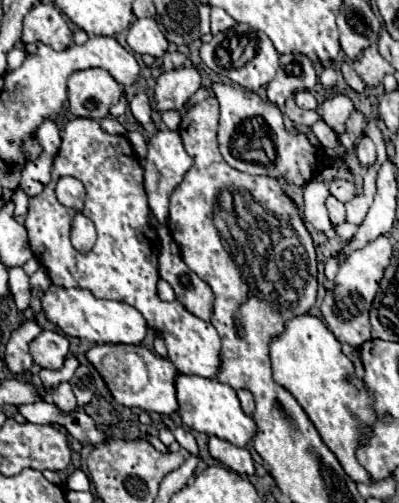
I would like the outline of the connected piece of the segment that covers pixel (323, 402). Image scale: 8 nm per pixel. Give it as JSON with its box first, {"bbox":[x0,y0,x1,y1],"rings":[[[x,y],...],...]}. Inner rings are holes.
{"bbox":[269,314,375,484],"rings":[[[311,314],[293,316],[283,332],[269,342],[269,356],[273,380],[295,396],[351,480],[365,484],[373,482],[369,472],[355,458],[355,448],[361,440],[363,428],[375,420],[371,406],[373,398],[363,382],[353,376],[353,362],[341,352],[341,344],[327,330],[323,320]]]}

